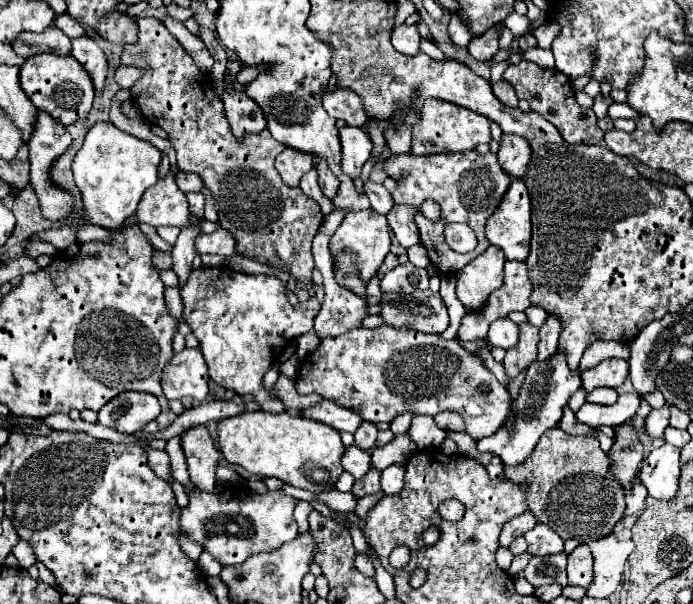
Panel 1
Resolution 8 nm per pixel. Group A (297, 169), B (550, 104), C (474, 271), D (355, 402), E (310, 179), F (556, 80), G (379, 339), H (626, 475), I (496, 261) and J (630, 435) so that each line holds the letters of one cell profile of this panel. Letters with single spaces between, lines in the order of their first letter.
A
B F
C I
D G
E
H J

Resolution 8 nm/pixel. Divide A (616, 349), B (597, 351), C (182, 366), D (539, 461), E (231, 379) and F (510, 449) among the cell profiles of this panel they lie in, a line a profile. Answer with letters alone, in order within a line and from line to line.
A B
C
D
E
F

